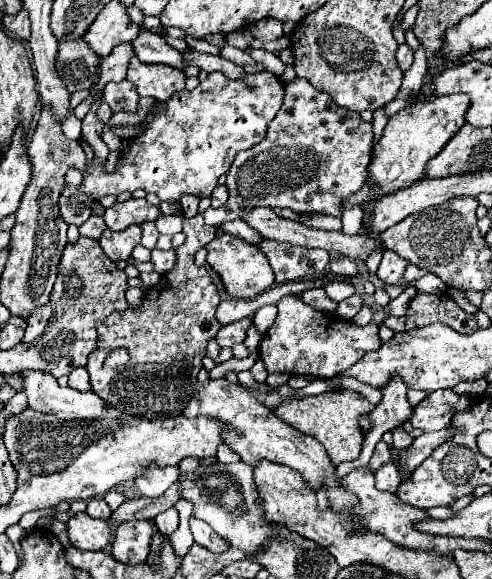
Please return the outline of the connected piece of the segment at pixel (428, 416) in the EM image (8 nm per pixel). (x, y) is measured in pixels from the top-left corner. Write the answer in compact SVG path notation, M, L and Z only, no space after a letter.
M437 390L431 392L425 400L421 400L411 414L411 426L423 432L437 432L447 428L451 416L457 410L465 410L469 406L467 396L459 396L451 390Z

